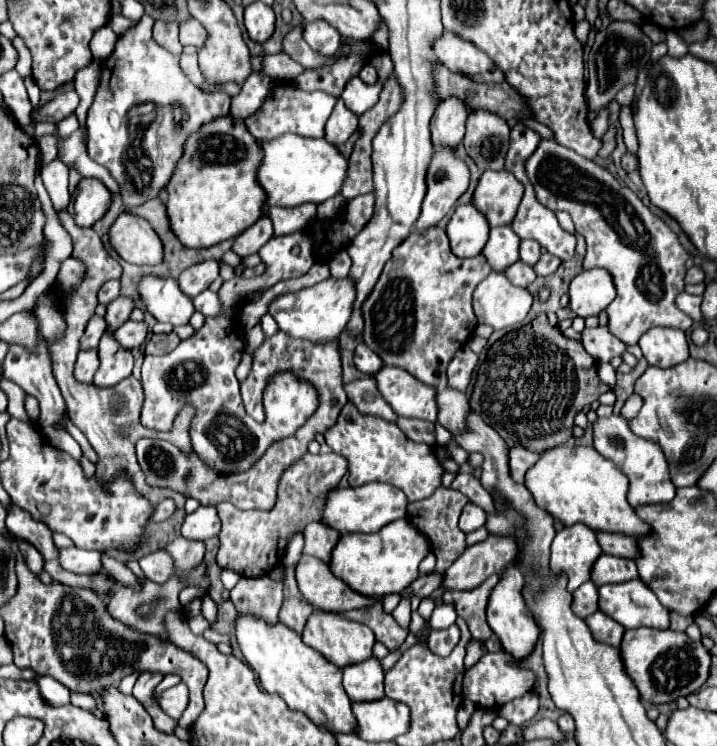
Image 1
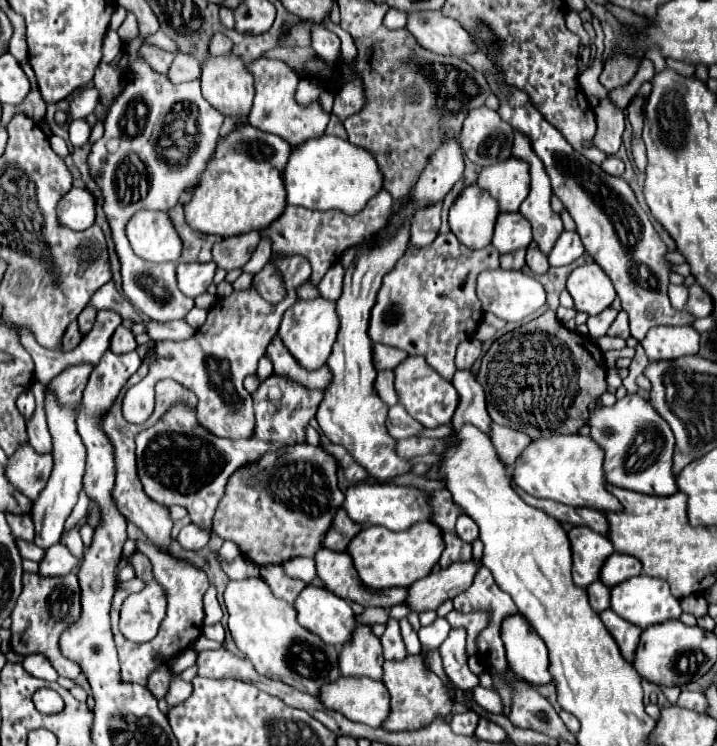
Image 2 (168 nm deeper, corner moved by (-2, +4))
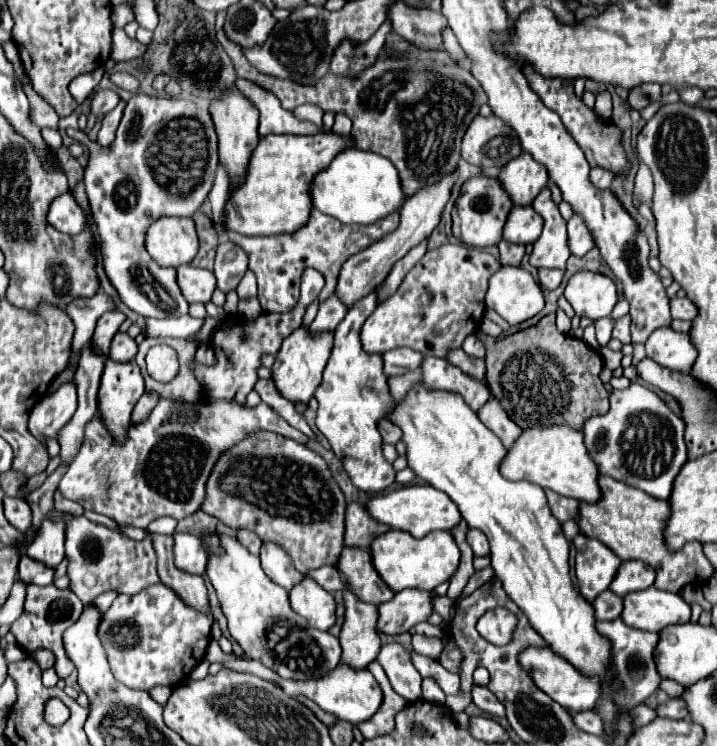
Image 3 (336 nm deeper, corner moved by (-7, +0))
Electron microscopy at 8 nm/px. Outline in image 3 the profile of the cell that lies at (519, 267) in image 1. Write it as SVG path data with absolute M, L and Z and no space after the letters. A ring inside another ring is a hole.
M500 241L498 249L500 249L500 263L502 265L512 265L512 267L520 265L520 261L524 257L524 247L522 245L510 245L506 241Z

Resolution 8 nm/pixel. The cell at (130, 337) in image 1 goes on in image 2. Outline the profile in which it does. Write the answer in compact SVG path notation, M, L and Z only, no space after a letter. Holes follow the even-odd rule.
M121 325L115 331L115 337L111 337L111 351L117 353L117 355L123 355L123 353L129 353L129 351L135 351L135 347L137 347L135 335L131 333L131 329Z

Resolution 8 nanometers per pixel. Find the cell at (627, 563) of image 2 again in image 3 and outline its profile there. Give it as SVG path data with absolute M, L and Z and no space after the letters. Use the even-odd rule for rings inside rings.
M622 561L620 573L616 573L616 581L612 581L612 591L620 597L632 591L646 589L654 583L654 569L644 561Z

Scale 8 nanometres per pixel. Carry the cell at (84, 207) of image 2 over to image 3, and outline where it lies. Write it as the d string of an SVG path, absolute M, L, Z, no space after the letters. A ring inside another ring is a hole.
M64 193L52 201L48 211L48 223L62 233L78 235L86 229L86 213L84 209L80 209L80 205L76 205L72 193Z

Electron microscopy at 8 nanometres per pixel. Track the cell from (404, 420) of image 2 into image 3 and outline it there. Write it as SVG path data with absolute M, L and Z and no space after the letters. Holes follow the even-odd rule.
M384 417L384 419L378 423L378 429L380 429L380 433L382 433L384 443L396 445L396 443L402 439L402 429L400 429L398 425L394 425L388 417Z

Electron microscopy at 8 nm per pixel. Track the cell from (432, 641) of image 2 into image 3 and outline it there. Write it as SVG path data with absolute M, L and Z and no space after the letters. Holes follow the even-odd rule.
M426 677L426 679L422 681L422 699L432 701L432 703L436 703L436 705L444 705L446 695L444 695L444 691L440 689L440 685L436 683L434 677Z

